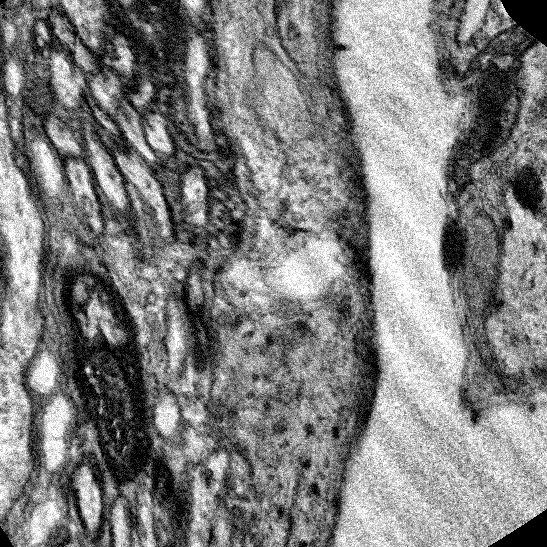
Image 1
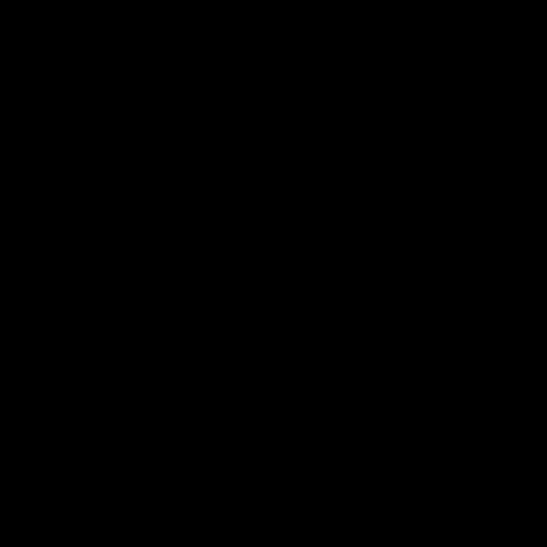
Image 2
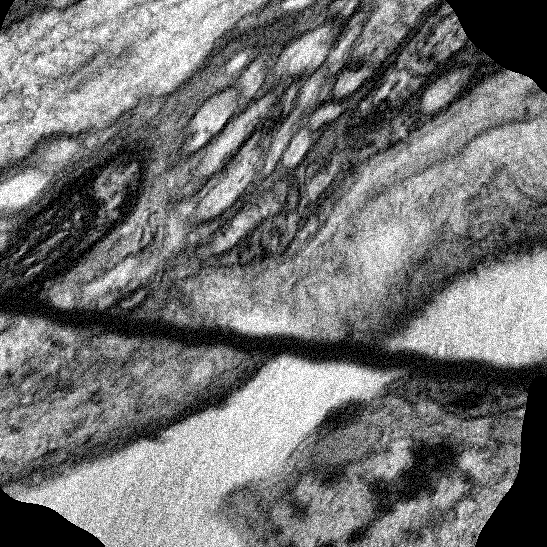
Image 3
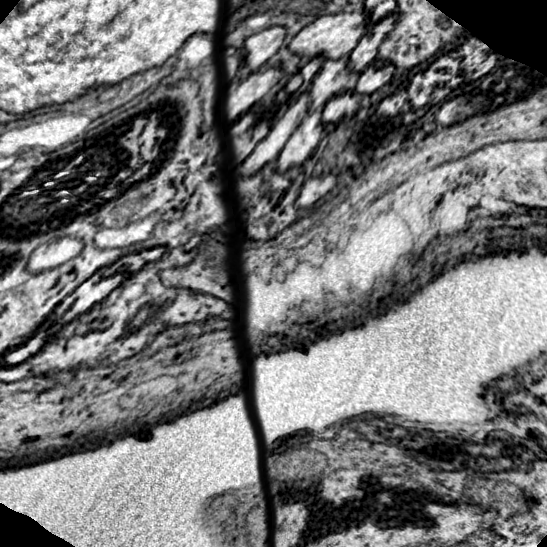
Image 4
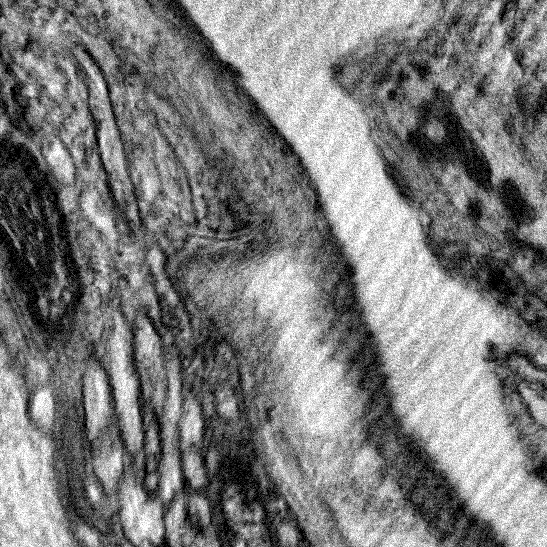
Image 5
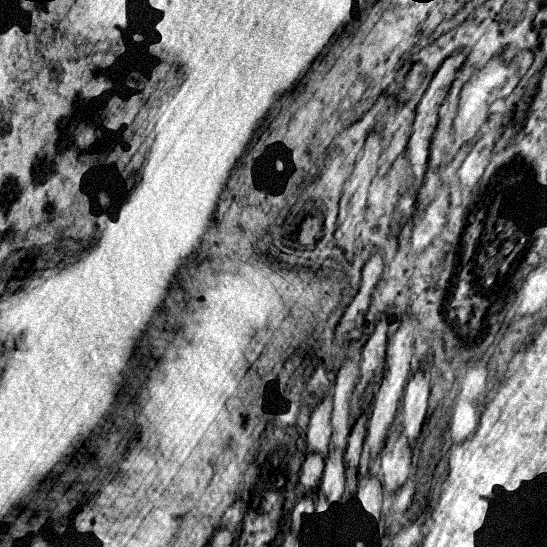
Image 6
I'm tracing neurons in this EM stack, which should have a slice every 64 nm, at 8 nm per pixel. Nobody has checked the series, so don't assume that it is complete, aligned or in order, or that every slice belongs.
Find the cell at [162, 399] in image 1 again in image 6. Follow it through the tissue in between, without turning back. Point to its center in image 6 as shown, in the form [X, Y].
[475, 166]

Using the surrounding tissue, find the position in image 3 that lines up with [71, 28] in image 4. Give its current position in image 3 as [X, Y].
[23, 75]

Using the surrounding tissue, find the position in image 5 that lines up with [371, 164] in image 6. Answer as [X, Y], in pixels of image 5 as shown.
[152, 145]

